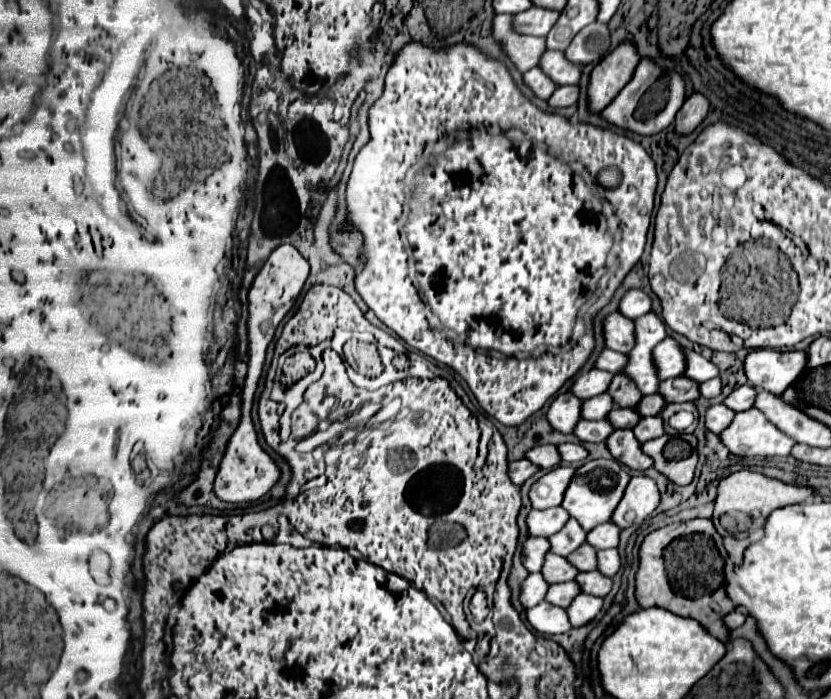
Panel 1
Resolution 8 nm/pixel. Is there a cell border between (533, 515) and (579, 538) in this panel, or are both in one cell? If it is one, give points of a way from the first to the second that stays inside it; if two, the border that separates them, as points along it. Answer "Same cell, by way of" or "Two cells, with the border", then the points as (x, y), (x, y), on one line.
Two cells, with the border (548, 539), (550, 536), (553, 536), (556, 532), (559, 532), (559, 529), (562, 529), (563, 525), (566, 524), (566, 522), (570, 519)

